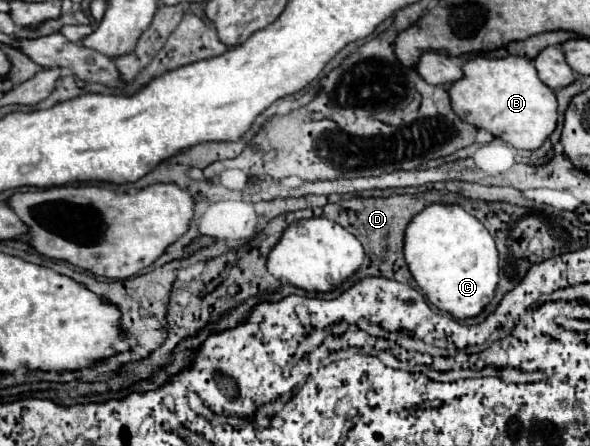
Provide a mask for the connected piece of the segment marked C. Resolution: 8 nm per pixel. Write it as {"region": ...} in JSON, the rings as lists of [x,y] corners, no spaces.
{"region":[[[431,204],[405,230],[405,260],[427,300],[463,320],[479,316],[499,284],[499,252],[489,230],[457,204]]]}

